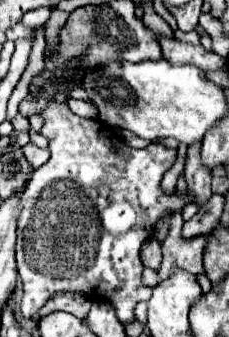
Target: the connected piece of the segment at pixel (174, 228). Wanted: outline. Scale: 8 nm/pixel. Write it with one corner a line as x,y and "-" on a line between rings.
181,211
171,215
169,232
161,245
163,259
159,269
158,283
171,275
173,267
185,269
193,275
203,273
203,251
205,251
207,237
197,235
193,239
183,239
183,224

